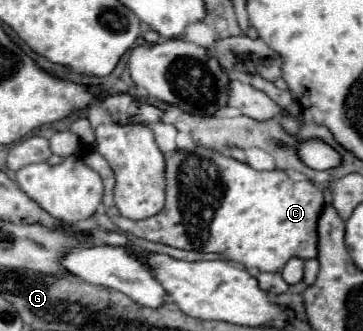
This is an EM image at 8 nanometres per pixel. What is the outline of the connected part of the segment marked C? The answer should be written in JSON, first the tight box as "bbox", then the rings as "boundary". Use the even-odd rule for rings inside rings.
{"bbox":[71,119,325,273],"boundary":[[[77,119],[71,125],[71,131],[79,135],[83,145],[87,147],[83,161],[93,167],[105,183],[103,205],[119,231],[177,249],[219,253],[229,261],[237,261],[245,267],[271,273],[281,271],[293,257],[317,257],[317,221],[325,207],[325,201],[323,193],[317,189],[319,185],[309,181],[303,173],[293,171],[291,175],[276,167],[253,169],[247,163],[225,157],[207,147],[199,147],[193,153],[173,153],[165,161],[167,201],[163,211],[149,219],[133,221],[119,215],[113,203],[115,179],[109,163],[99,153],[89,149],[91,145],[95,145],[89,121]]]}

